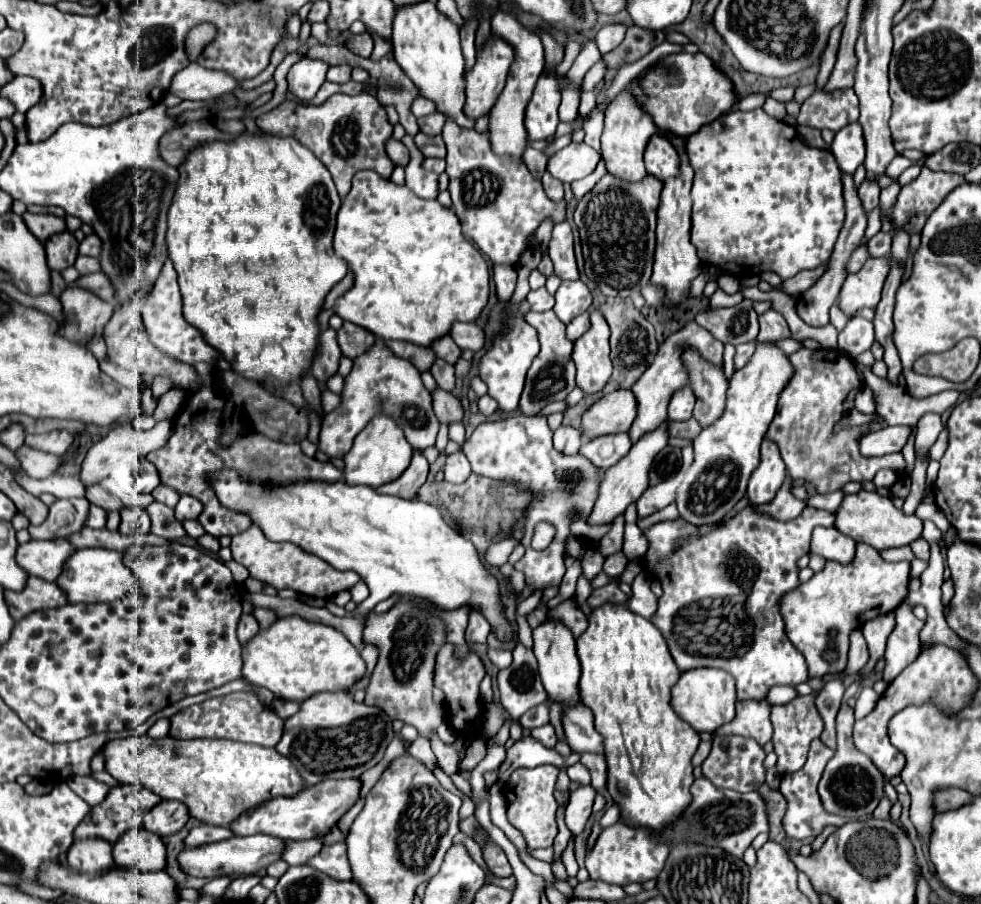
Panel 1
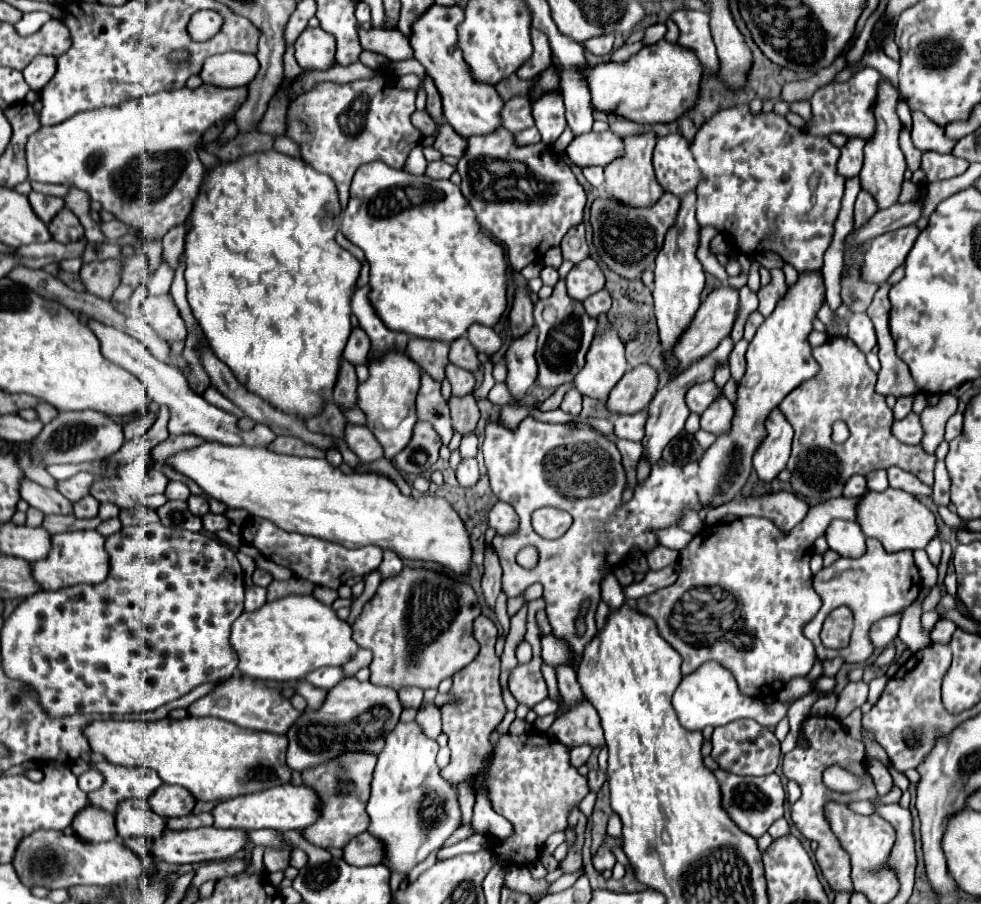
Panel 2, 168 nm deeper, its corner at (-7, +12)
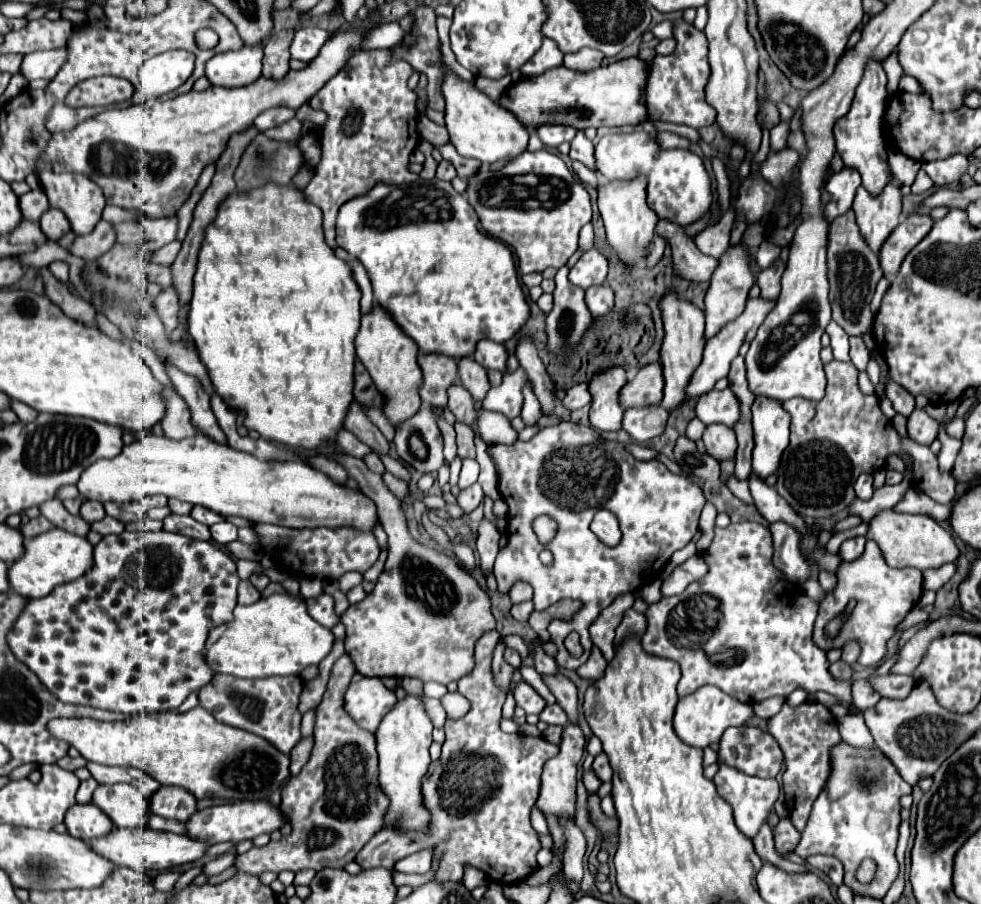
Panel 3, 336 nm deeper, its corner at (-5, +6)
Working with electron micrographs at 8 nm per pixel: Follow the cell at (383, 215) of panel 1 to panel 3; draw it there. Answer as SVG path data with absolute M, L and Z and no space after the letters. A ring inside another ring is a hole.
M416 180L412 184L402 184L402 186L388 186L386 182L378 182L378 186L374 186L372 190L368 190L364 196L360 198L352 198L348 200L338 214L338 222L336 222L336 242L340 248L344 248L350 256L356 256L364 268L368 270L368 276L372 280L372 288L374 288L374 300L380 308L386 308L386 312L392 316L394 322L398 322L398 326L404 330L406 336L410 336L416 344L418 350L424 354L430 352L438 352L438 354L446 354L452 358L462 358L462 356L470 356L470 352L474 352L476 342L482 338L494 340L494 342L506 342L508 338L512 338L528 320L528 304L524 298L524 292L520 288L518 282L518 272L512 260L512 252L508 246L504 246L500 240L482 234L476 226L476 212L474 208L468 204L466 196L458 194L450 182L444 180Z

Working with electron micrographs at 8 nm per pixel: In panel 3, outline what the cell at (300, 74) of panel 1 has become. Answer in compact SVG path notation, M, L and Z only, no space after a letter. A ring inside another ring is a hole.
M316 26L300 28L290 46L292 58L302 60L302 62L312 62L320 54L322 46L326 44L326 38L330 38L328 30L322 30Z

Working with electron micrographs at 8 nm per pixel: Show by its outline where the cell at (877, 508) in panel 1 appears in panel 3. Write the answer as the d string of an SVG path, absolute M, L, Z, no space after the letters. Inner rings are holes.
M882 510L882 514L876 514L868 522L866 538L874 540L880 546L886 564L892 568L906 568L906 566L912 566L918 570L936 568L946 562L954 562L960 554L952 534L946 528L942 528L936 520L924 514L904 514L896 510Z

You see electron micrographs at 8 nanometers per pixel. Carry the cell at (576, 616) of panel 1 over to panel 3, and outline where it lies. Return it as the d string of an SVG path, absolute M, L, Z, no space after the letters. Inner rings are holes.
M560 422L550 428L542 428L534 438L528 442L516 440L514 444L494 444L487 448L487 453L494 460L494 466L498 470L498 490L504 502L508 504L508 542L498 552L496 564L494 564L494 578L498 582L498 592L508 594L510 588L524 580L534 588L534 610L544 610L552 604L556 604L562 598L572 598L584 602L584 608L570 620L552 620L548 626L550 640L558 646L556 662L562 668L576 670L580 668L592 650L590 642L590 624L598 618L598 614L612 604L612 600L622 592L634 592L640 586L646 586L648 582L656 580L660 576L666 560L670 556L684 548L692 536L698 530L698 518L706 504L702 488L690 481L686 476L672 473L660 460L650 462L636 462L632 454L628 454L622 444L616 446L616 442L604 440L604 454L602 454L602 438L600 434L584 424L574 422ZM600 508L612 510L620 520L622 540L618 546L610 548L606 544L600 544L598 536L590 530L590 522L594 514ZM540 514L554 516L558 522L558 534L550 544L538 544L538 538L532 530L532 520ZM542 550L550 550L554 560L550 566L544 566L538 558ZM576 630L582 638L584 654L580 658L572 658L564 646L564 638Z

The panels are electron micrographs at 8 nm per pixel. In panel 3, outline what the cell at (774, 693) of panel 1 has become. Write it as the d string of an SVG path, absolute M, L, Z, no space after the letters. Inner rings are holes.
M848 642L848 644L842 648L842 660L844 660L846 664L854 664L856 658L858 658L858 650L860 650L860 646L858 646L856 642Z

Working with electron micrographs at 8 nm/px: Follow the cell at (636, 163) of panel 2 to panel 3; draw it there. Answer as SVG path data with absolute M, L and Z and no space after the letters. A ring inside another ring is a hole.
M634 178L630 182L606 182L598 188L598 208L604 220L606 238L610 246L616 248L618 256L628 264L636 264L638 260L642 260L658 222L658 216L646 202L646 178Z

